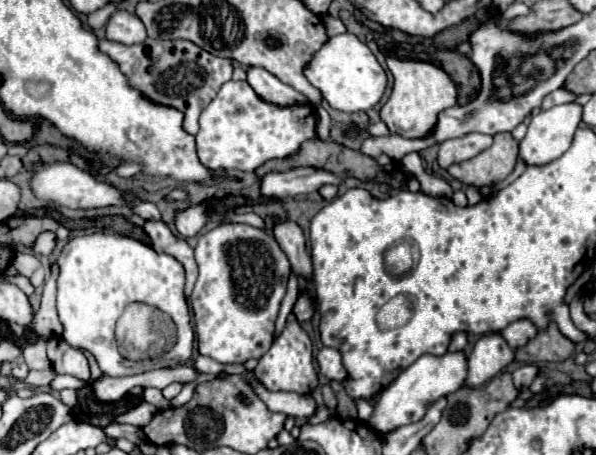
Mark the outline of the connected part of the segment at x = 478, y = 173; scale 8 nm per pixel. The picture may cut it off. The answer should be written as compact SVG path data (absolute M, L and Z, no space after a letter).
M511 133L495 135L495 141L489 149L479 153L477 157L451 165L447 171L453 179L463 185L495 185L503 181L517 163L517 141Z

